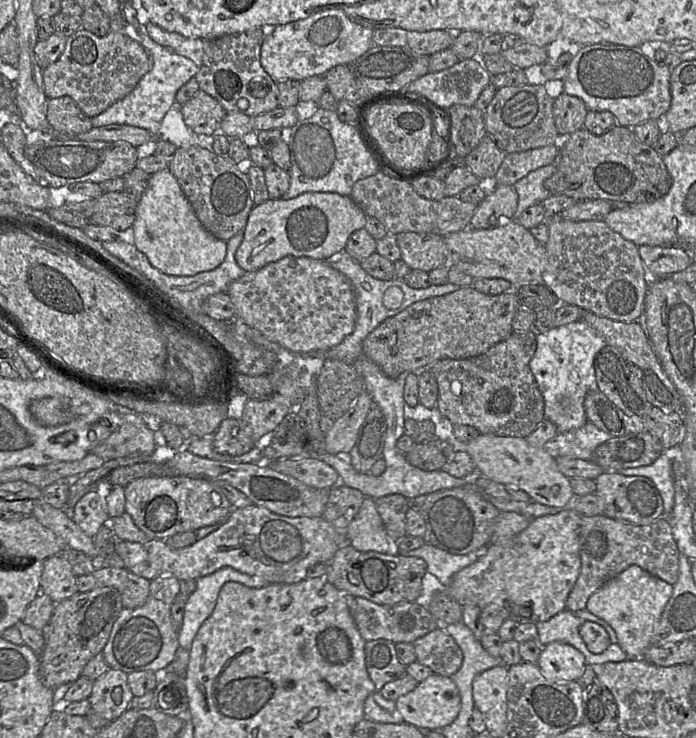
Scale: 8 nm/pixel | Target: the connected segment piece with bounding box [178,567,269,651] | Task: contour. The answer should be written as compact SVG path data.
M223 567L196 580L196 589L188 598L178 641L181 648L190 651L192 642L203 622L210 617L222 586L227 582L240 583L249 588L262 588L269 582L230 567Z

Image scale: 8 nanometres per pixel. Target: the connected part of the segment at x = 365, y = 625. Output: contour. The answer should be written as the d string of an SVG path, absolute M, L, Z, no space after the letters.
M345 594L345 599L359 633L365 641L385 639L394 644L399 642L413 643L418 638L439 628L438 621L432 613L416 602L380 605L351 594Z

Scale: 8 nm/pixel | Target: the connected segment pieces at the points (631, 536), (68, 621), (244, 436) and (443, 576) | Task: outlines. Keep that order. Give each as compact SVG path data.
M605 515L582 516L579 540L580 573L566 599L566 608L572 612L586 609L588 599L599 588L631 565L639 566L671 585L678 579L679 550L665 517L650 524L637 525Z
M110 586L78 592L56 604L50 621L41 631L45 640L44 649L39 655L41 682L50 689L75 682L82 675L85 665L103 652L113 625L123 609L120 592Z
M225 418L212 435L215 451L239 456L256 446L251 427L241 418Z
M425 543L415 550L399 554L422 558L427 564L427 572L437 577L446 587L457 572L471 565L477 559L479 553L452 554Z

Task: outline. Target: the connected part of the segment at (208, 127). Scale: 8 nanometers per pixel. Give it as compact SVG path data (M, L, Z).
M201 90L182 104L181 112L190 130L207 135L219 132L220 123L227 114L215 98Z

